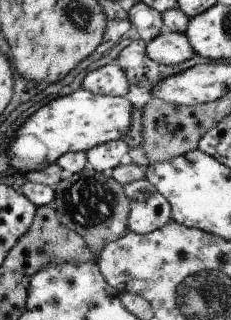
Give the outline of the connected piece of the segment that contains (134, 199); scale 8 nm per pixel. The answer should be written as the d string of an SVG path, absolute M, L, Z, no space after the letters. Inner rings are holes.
M145 177L125 184L123 193L129 199L127 231L146 234L169 221L169 203Z

